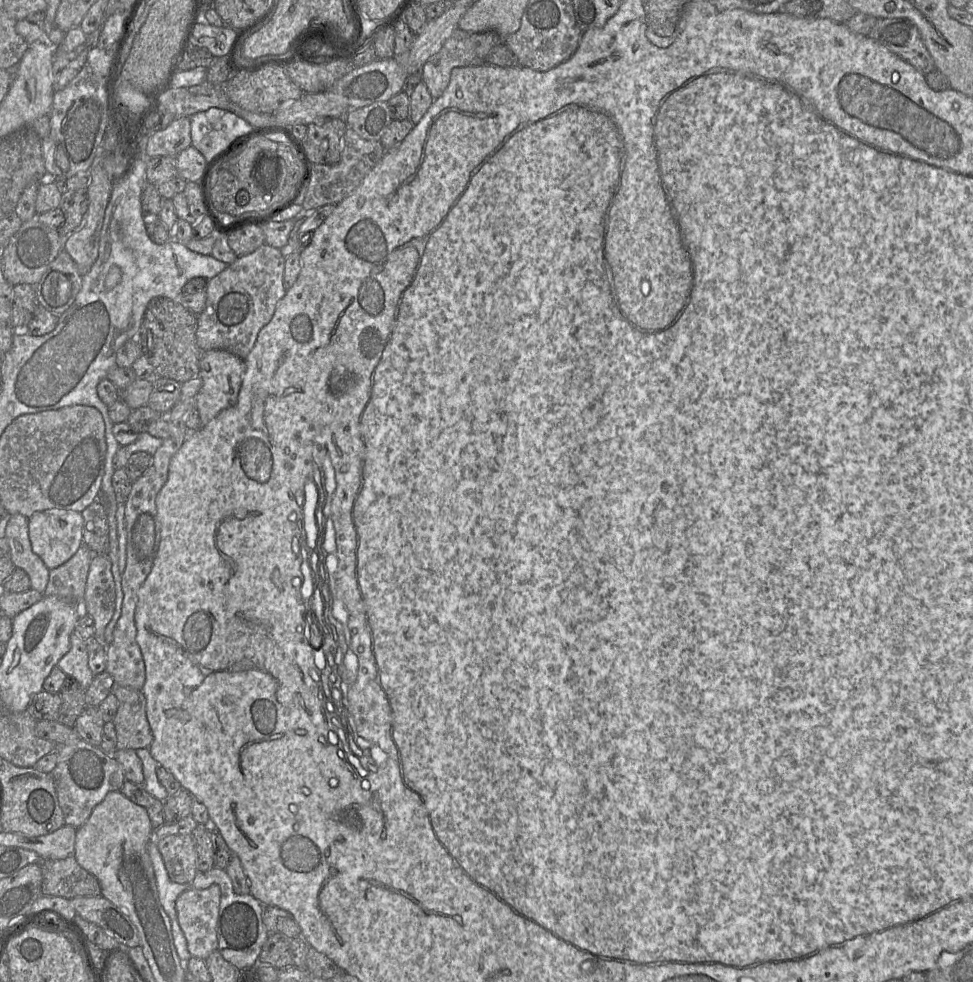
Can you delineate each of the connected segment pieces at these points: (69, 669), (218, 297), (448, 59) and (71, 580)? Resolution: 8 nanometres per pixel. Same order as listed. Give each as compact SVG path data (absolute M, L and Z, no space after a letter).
M73 631L70 635L70 643L70 650L58 661L57 667L87 689L92 683L94 675L88 665L86 642Z
M263 244L252 253L239 256L226 269L208 280L205 309L197 316L197 344L202 351L221 349L245 359L258 333L270 322L278 302L285 296L285 256L281 250Z
M457 28L439 52L433 55L422 67L422 81L428 87L432 97L436 99L443 94L450 82L453 68L486 64L486 57L490 50L502 42L502 38L496 31L473 33Z
M83 543L68 561L50 570L43 594L56 596L82 607L92 557L92 551Z

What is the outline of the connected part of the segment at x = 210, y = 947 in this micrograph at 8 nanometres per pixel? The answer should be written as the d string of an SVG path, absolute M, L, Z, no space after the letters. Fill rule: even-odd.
M211 885L206 889L188 887L176 899L177 921L192 957L205 960L217 950L220 898L219 886Z

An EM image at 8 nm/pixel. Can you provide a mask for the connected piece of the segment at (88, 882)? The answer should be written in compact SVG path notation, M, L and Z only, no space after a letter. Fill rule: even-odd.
M74 855L64 859L42 861L42 896L66 899L101 895L98 880L83 869Z

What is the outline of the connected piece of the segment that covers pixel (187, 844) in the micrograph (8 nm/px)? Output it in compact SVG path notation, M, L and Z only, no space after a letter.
M192 834L168 835L157 840L166 871L172 882L191 884L197 870L197 851Z

